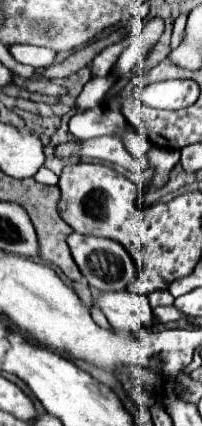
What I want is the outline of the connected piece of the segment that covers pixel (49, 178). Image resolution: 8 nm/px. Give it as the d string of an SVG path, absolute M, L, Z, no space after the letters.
M42 166L42 168L34 174L34 178L36 178L38 182L42 182L42 184L50 184L50 186L58 184L58 176L56 176L52 170L48 170L46 166Z

